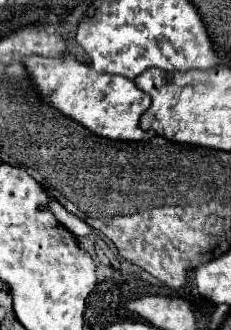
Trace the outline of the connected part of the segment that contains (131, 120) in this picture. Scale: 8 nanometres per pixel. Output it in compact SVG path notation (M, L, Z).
M71 54L63 58L47 58L47 56L29 56L25 62L27 70L31 70L31 78L35 78L35 88L43 96L45 102L63 110L69 118L77 118L79 124L87 126L91 132L101 134L111 140L149 140L155 134L145 132L139 126L139 118L151 106L151 98L139 90L131 80L119 74L99 74L91 66L79 64Z

